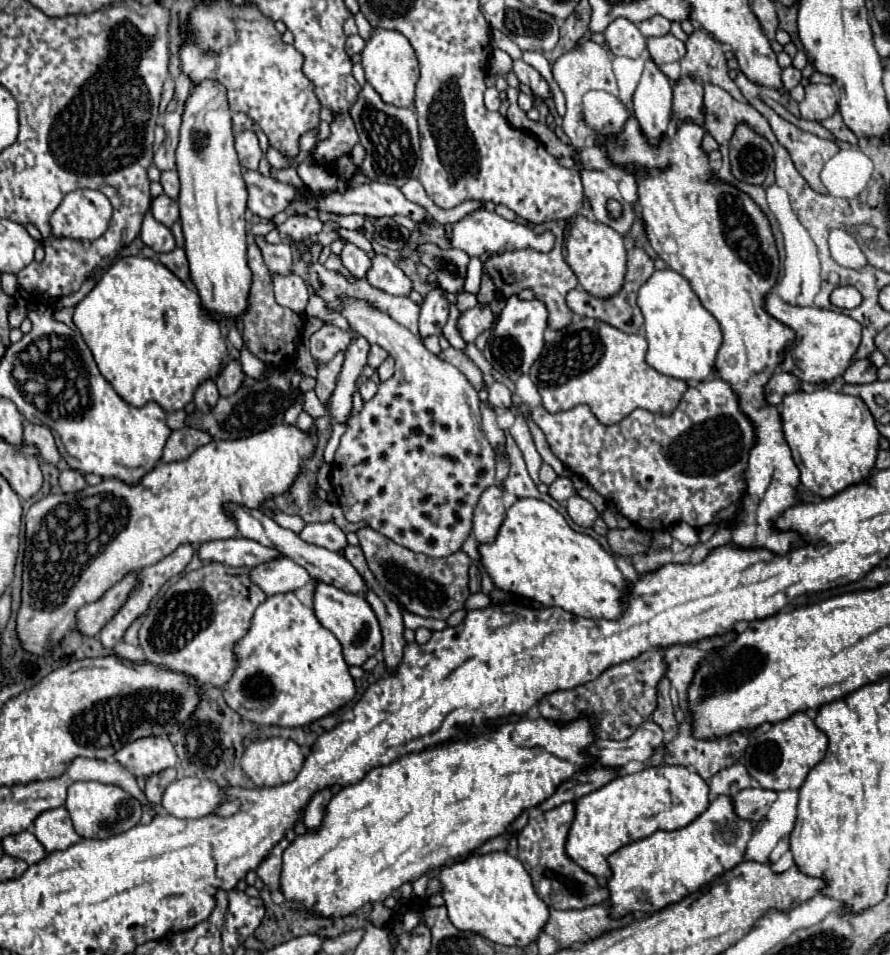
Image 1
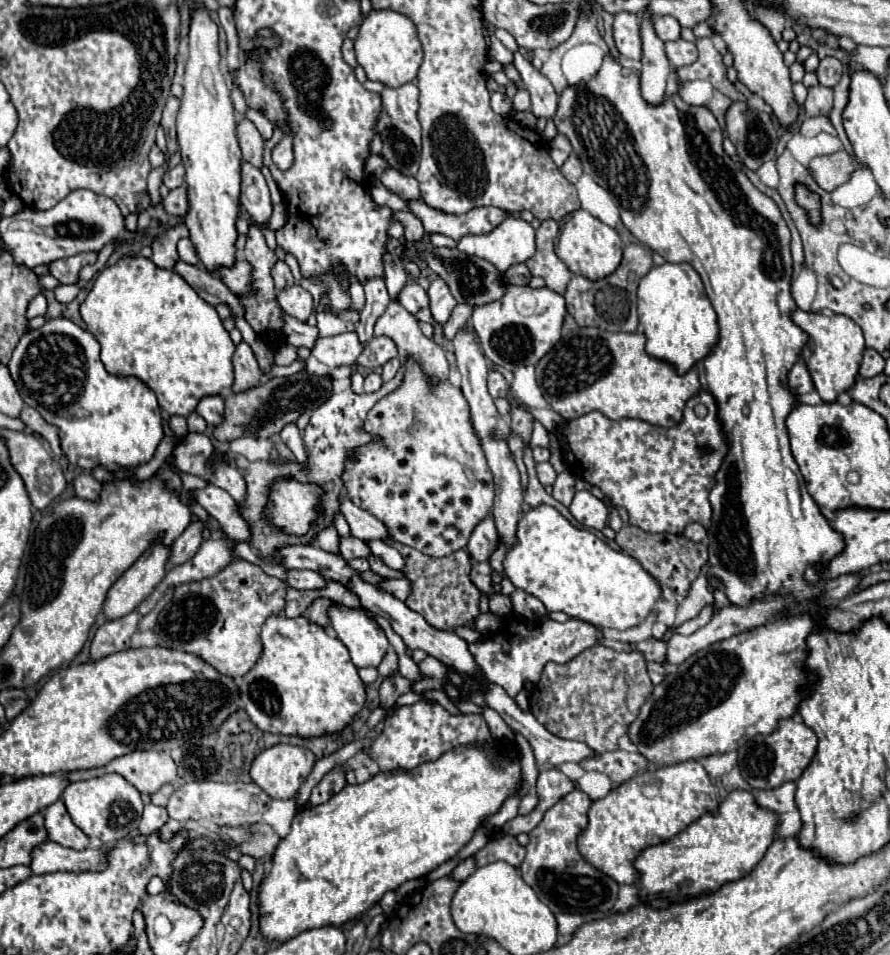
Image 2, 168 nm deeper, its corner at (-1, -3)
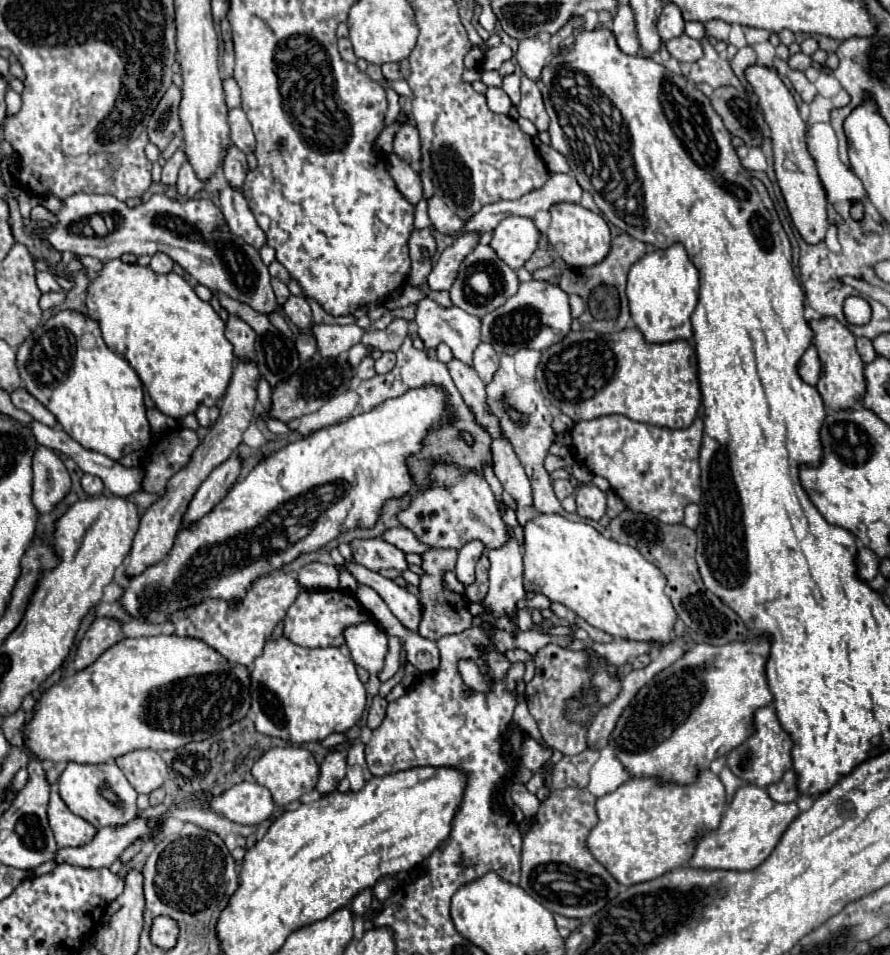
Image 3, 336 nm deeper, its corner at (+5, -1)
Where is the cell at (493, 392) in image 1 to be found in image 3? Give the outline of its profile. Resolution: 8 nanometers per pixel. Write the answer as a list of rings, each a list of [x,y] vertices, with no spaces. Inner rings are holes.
[[[479,344],[479,348],[473,354],[473,368],[475,368],[475,372],[479,374],[479,378],[485,384],[493,382],[493,374],[497,372],[499,364],[497,364],[495,358],[497,358],[495,350],[491,346],[487,346],[487,344]]]

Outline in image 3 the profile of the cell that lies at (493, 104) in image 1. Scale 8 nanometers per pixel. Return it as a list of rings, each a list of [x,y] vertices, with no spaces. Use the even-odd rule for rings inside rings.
[[[489,88],[485,96],[487,96],[487,104],[489,104],[489,108],[491,108],[493,112],[497,112],[497,114],[507,114],[507,112],[509,112],[511,100],[509,100],[509,96],[503,92],[503,88]]]

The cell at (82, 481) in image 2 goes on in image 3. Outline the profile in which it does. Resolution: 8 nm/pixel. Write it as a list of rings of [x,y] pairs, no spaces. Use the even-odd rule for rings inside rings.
[[[85,474],[83,478],[81,478],[81,488],[87,492],[87,494],[101,494],[103,492],[103,482],[101,482],[101,478],[97,478],[97,476],[91,476],[91,474]]]

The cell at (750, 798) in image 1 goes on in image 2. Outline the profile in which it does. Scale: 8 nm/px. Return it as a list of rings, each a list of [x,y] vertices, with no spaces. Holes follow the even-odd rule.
[[[785,782],[779,788],[759,792],[757,804],[767,810],[773,810],[777,814],[795,810],[795,782]]]

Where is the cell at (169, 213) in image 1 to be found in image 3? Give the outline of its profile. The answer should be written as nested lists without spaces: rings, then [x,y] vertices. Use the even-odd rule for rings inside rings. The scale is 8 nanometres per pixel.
[[[185,162],[185,164],[181,166],[181,170],[179,170],[179,180],[177,180],[177,192],[179,192],[179,196],[193,198],[201,188],[205,188],[205,182],[201,182],[201,180],[195,176],[191,164]]]

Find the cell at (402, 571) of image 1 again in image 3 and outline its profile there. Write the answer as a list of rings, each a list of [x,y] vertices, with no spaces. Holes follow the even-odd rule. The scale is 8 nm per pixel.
[[[429,548],[425,554],[421,554],[423,558],[423,574],[421,574],[421,584],[419,584],[419,602],[423,608],[421,614],[421,622],[419,622],[419,634],[427,640],[439,640],[443,636],[449,634],[459,634],[463,630],[467,630],[473,624],[473,616],[469,614],[469,602],[459,594],[453,592],[445,586],[443,574],[445,572],[453,572],[455,570],[455,560],[457,560],[457,550],[449,548],[449,550],[437,550],[437,548]]]

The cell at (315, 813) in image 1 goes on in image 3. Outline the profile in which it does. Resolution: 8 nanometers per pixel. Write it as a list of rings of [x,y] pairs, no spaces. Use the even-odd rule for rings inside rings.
[[[329,752],[329,756],[325,756],[321,764],[321,774],[315,790],[321,794],[329,794],[337,790],[339,782],[345,778],[345,768],[347,768],[347,762],[343,752]]]

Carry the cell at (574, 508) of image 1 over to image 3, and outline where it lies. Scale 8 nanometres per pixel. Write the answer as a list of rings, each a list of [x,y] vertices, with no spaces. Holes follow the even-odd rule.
[[[593,484],[581,486],[575,494],[575,500],[577,500],[577,514],[581,518],[597,522],[605,514],[605,494]]]

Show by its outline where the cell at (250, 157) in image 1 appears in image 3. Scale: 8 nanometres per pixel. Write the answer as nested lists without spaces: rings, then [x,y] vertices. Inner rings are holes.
[[[241,108],[229,110],[229,126],[231,126],[231,142],[245,154],[255,150],[255,136],[249,126],[249,120]]]

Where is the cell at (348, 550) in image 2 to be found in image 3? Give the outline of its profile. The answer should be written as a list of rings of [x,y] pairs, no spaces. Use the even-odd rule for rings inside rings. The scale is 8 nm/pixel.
[[[381,538],[353,540],[349,548],[357,564],[363,564],[365,568],[379,572],[385,578],[397,578],[407,568],[405,552],[401,552],[393,544],[383,542]]]

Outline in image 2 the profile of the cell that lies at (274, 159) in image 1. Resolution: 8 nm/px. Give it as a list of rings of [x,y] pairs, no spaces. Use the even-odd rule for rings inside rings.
[[[247,108],[245,110],[245,118],[249,118],[255,126],[257,126],[257,130],[261,132],[261,136],[263,138],[267,138],[267,136],[271,136],[271,132],[273,132],[273,124],[259,112],[259,110],[253,110],[253,108]]]

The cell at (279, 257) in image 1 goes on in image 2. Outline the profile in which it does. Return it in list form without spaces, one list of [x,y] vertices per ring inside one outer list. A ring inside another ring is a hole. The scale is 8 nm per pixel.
[[[277,262],[273,266],[271,274],[273,274],[273,280],[275,280],[275,290],[283,290],[283,288],[295,284],[295,280],[291,276],[291,270],[289,270],[289,266],[285,262]]]

